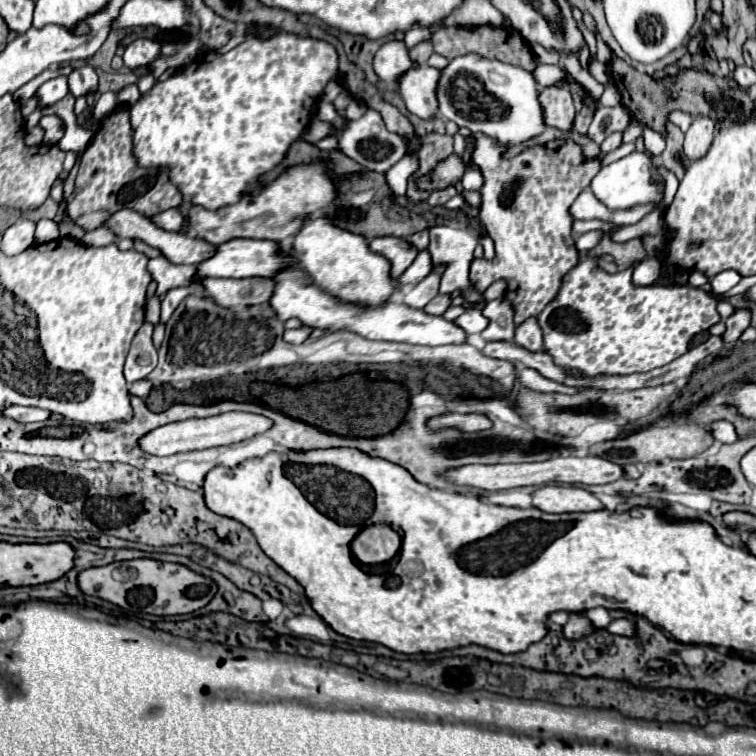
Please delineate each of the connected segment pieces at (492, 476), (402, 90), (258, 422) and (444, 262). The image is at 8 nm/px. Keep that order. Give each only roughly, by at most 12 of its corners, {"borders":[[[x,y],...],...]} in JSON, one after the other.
{"borders":[[[602,457],[466,465],[456,485],[504,491],[544,483],[606,485],[624,475]],[[414,65],[398,77],[398,93],[412,115],[438,113],[440,71]],[[232,413],[158,427],[140,439],[150,455],[240,443],[272,427]],[[452,227],[430,231],[432,267],[444,267],[440,293],[484,303],[470,281],[478,239]]]}

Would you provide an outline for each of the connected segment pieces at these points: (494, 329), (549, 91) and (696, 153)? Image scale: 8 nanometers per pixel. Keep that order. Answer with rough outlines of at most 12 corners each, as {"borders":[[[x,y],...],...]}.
{"borders":[[[508,299],[486,301],[486,341],[512,341],[514,307]],[[544,87],[538,95],[546,127],[570,133],[570,91]],[[694,117],[684,139],[690,161],[706,155],[714,137],[710,117]]]}

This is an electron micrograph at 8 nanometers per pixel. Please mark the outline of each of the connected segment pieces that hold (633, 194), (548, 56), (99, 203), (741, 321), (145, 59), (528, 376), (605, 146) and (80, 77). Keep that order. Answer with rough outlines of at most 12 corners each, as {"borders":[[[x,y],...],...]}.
{"borders":[[[650,155],[602,167],[590,189],[608,209],[662,203]],[[530,45],[538,63],[559,65],[560,59],[556,59],[554,52],[547,51],[541,45]],[[130,107],[100,119],[68,217],[84,231],[116,211],[154,217],[184,199],[170,167],[140,167]],[[736,309],[724,323],[724,347],[738,341],[750,323],[750,309]],[[136,39],[126,47],[124,65],[150,65],[162,57],[160,43]],[[518,367],[518,383],[534,391],[576,393],[578,389],[544,379],[534,369]],[[612,133],[600,145],[602,155],[622,147],[622,133]],[[90,65],[72,69],[70,93],[86,95],[98,87],[96,71]]]}

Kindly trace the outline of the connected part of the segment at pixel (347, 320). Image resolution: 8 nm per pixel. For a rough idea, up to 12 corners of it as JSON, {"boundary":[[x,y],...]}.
{"boundary":[[300,267],[274,279],[270,305],[324,335],[350,331],[410,345],[466,341],[408,305],[344,303]]}

